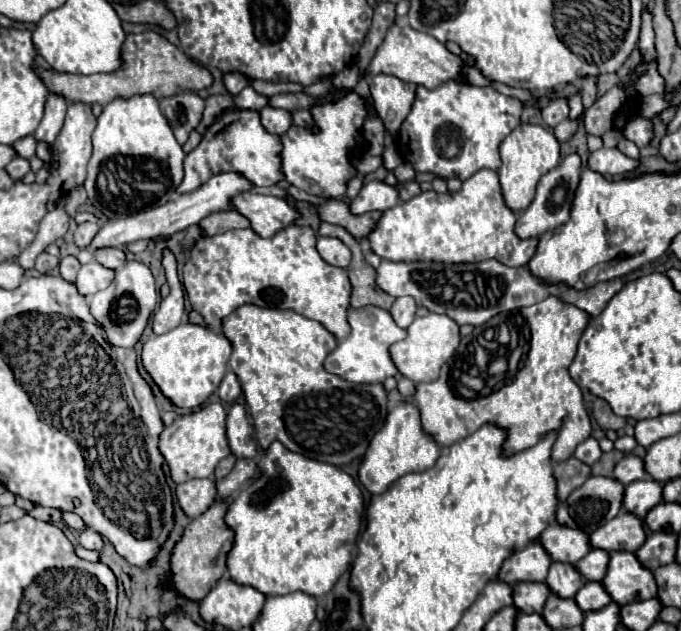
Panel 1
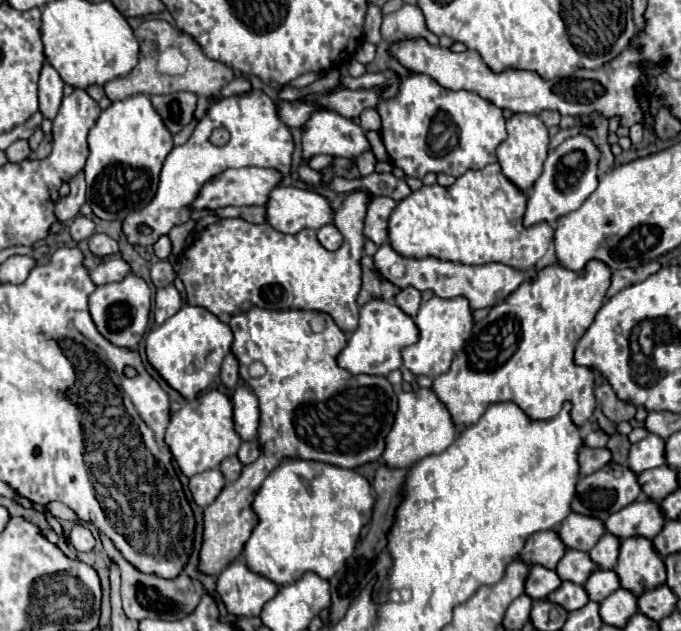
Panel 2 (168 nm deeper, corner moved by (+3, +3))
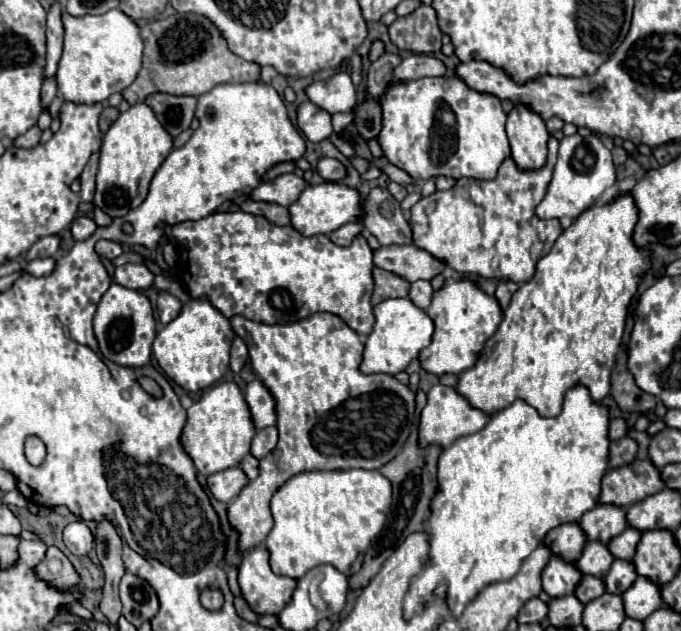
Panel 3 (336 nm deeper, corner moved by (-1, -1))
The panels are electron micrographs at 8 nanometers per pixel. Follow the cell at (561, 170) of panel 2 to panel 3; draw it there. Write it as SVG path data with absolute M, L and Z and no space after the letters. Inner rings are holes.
M580 134L564 136L560 140L558 162L554 166L552 182L548 186L548 192L546 192L544 200L536 206L536 214L540 218L560 220L561 226L565 230L574 222L574 218L578 214L582 214L586 208L608 203L617 191L631 189L642 175L643 173L639 172L626 179L616 181L614 184L616 168L612 164L612 154L602 144L602 140L598 136L586 136L586 138L582 138ZM612 184L614 185L612 186ZM600 194L602 195L600 196Z

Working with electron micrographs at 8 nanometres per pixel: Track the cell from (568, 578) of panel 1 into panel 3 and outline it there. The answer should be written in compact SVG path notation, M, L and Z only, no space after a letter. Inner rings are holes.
M588 542L584 546L584 554L576 562L576 566L584 574L592 574L592 576L602 578L608 572L608 566L612 566L612 562L614 562L614 556L604 542Z

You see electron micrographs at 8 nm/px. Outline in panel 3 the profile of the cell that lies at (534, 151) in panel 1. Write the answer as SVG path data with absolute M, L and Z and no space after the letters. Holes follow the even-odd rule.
M516 106L508 114L506 132L512 148L512 158L522 170L536 170L546 164L546 142L550 138L540 114L530 106Z

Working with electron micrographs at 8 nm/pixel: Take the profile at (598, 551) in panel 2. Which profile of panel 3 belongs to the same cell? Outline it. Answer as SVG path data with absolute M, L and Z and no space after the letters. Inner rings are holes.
M628 526L622 534L618 534L616 538L612 538L608 542L608 548L610 552L616 556L616 558L622 558L622 560L632 560L632 554L636 552L636 544L640 542L640 530L632 530L632 526Z

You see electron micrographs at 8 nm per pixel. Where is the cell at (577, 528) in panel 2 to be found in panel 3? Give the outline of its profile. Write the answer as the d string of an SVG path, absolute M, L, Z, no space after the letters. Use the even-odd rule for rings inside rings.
M596 504L580 518L580 526L586 532L588 540L600 540L608 544L614 536L618 536L628 528L624 514L626 514L626 508Z

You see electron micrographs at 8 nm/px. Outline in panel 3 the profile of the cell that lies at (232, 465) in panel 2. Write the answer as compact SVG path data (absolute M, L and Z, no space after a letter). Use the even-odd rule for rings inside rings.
M248 454L244 460L242 460L242 464L240 464L240 468L246 472L246 476L250 478L250 480L256 480L258 478L258 458L254 458L252 454Z

